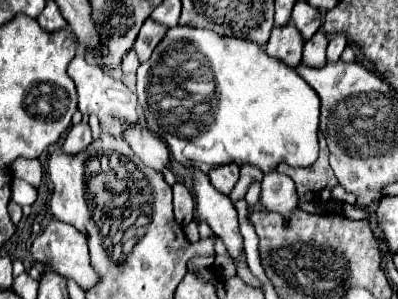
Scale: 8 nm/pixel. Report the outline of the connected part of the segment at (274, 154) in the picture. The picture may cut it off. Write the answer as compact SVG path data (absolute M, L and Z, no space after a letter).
M170 28L150 60L138 68L138 104L144 110L148 128L168 144L172 156L180 164L200 168L202 172L210 172L222 164L252 164L266 174L280 162L312 166L318 158L318 94L296 68L268 56L250 40L220 36L200 28Z

